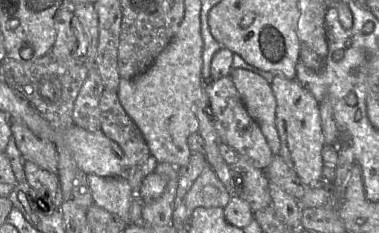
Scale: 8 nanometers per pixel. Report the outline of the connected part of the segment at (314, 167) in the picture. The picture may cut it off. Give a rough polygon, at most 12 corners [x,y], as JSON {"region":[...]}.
{"region":[[274,75],[280,155],[308,186],[322,180],[318,101]]}

